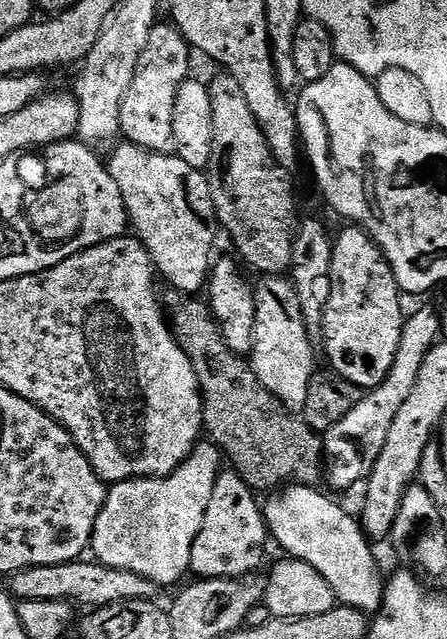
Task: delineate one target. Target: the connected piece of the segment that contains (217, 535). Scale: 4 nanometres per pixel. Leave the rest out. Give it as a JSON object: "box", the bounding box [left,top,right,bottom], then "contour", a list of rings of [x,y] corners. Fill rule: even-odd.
{"box":[190,469,271,579],"contour":[[[232,469],[222,470],[215,481],[215,489],[211,489],[211,501],[207,504],[207,513],[203,513],[203,527],[195,537],[195,545],[191,545],[190,572],[203,579],[243,579],[246,575],[260,572],[261,562],[265,559],[265,542],[271,536],[265,526],[265,512],[262,504],[257,503],[258,496],[252,487],[237,476]]]}

